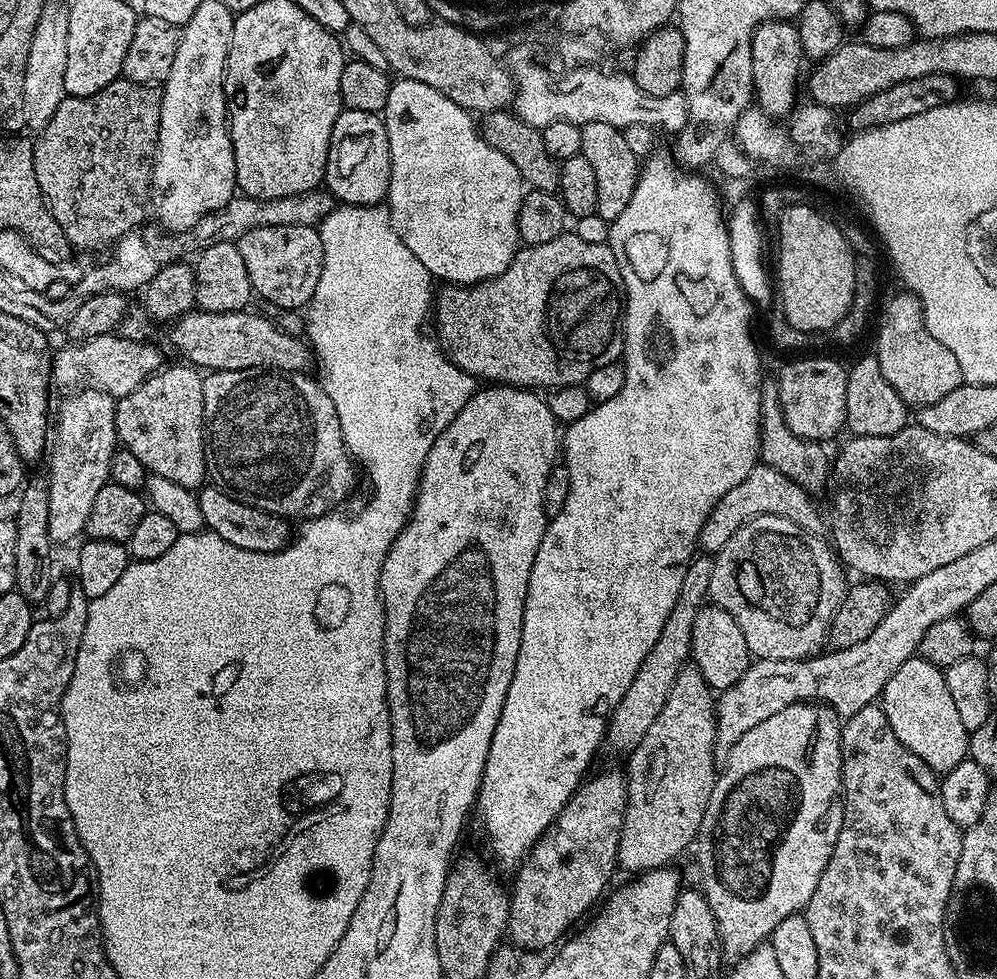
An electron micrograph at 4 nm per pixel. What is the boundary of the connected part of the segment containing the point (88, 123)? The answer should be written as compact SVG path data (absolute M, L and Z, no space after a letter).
M121 78L110 82L110 86L98 90L98 94L90 94L89 96L65 95L64 101L58 106L58 110L54 110L54 118L50 118L48 125L39 129L37 136L40 137L35 137L32 149L34 174L38 178L38 186L42 190L44 205L50 210L50 214L54 214L54 222L58 222L58 226L62 226L62 234L66 234L66 238L71 242L73 249L100 248L103 244L115 245L116 241L122 239L124 235L137 231L145 223L145 221L143 222L144 215L147 217L150 212L152 163L156 160L156 143L160 133L160 93L159 87L139 84L133 80Z

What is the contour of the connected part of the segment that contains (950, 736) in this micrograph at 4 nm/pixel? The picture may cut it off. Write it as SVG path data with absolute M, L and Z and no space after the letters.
M919 654L902 662L902 666L894 670L890 682L886 682L882 693L882 707L890 722L890 730L894 730L894 738L898 738L902 746L918 754L918 758L922 758L922 762L926 762L926 766L930 766L932 772L937 774L949 772L954 770L954 766L958 766L958 762L968 759L970 734L966 726L962 726L962 718L958 718L958 709L954 707L954 698L950 698L950 686L946 686L944 673L930 662L923 660Z

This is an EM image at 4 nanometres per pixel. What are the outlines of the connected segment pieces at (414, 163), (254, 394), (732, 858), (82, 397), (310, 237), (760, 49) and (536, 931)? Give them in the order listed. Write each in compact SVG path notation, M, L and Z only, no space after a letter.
M397 79L390 90L390 98L386 98L382 119L390 142L390 162L392 163L386 207L392 216L392 225L398 230L402 242L406 242L410 254L414 254L414 258L418 258L418 262L422 262L422 266L426 266L428 273L437 281L444 280L440 282L445 285L480 284L484 280L492 280L498 274L502 274L522 247L522 241L518 234L518 212L522 210L526 185L522 174L518 172L514 163L483 139L473 113L468 112L462 106L458 106L458 102L450 102L450 98L446 98L446 94L438 94L438 90L434 90L434 86L426 86L426 82Z
M253 370L250 372L214 372L209 371L204 376L204 461L206 462L206 476L215 487L221 488L238 502L246 502L258 510L266 510L275 516L293 518L300 516L304 520L313 520L316 516L327 516L329 512L339 509L340 503L352 492L356 484L358 468L354 458L348 453L344 444L342 430L338 422L338 414L334 410L334 402L324 392L323 387L311 375L303 372L278 372L275 370Z
M819 702L786 706L786 710L772 715L771 718L766 718L766 722L758 722L758 726L754 726L754 730L746 730L746 734L742 734L742 738L738 738L738 742L734 742L728 755L723 757L716 785L710 794L706 814L702 818L702 826L694 841L694 853L696 852L696 868L700 871L698 888L704 893L706 902L714 914L714 922L720 935L720 950L725 961L741 960L743 956L753 952L755 948L771 937L774 926L778 926L778 922L782 922L782 918L803 913L818 886L818 878L822 878L822 870L826 870L830 851L830 836L824 833L824 828L820 823L827 818L828 807L831 806L835 796L837 799L842 788L840 779L840 771L842 770L841 727L841 721L836 713Z
M81 390L64 398L57 412L55 409L54 443L50 448L52 462L46 469L50 490L50 539L53 545L68 544L84 532L86 518L90 518L98 490L109 483L110 462L118 447L116 402L117 397L109 392Z
M284 225L277 228L258 228L242 234L235 241L246 262L252 291L257 297L269 300L276 310L303 309L312 301L318 278L322 278L322 238L315 227Z
M770 20L766 24L760 24L752 36L750 54L755 103L770 118L791 116L798 104L796 83L800 80L800 67L806 64L799 27L787 20Z
M612 768L609 772L598 773L597 776L589 775L576 789L570 802L566 802L556 821L540 835L539 842L532 847L532 851L519 865L520 873L516 876L516 885L510 888L507 935L517 949L548 947L551 949L565 935L563 932L596 899L599 901L605 895L604 887L607 886L612 871L617 871L618 868L616 855L627 805L628 778L621 769L620 772Z

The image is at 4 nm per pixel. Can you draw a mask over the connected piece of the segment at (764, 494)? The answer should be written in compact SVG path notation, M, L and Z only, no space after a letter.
M762 462L757 463L756 467L750 470L750 474L746 474L746 478L742 478L742 482L734 486L734 490L722 494L718 506L714 506L710 518L706 518L702 526L698 537L699 547L708 554L720 552L722 546L726 546L730 538L734 538L734 534L741 526L759 516L781 516L803 528L815 529L816 504L812 500L815 499L809 492L790 482L786 474L778 474L778 470Z

